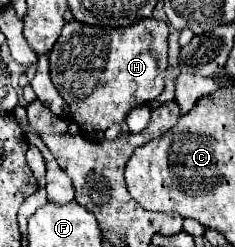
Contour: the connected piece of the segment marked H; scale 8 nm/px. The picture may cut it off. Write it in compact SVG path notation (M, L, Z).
M142 18L138 20L134 26L128 26L128 28L102 28L100 32L96 32L96 26L86 26L82 22L66 22L64 28L62 28L62 34L58 38L58 42L54 44L54 50L50 50L50 74L52 74L52 82L54 86L58 88L58 92L62 94L62 98L68 102L68 108L70 108L70 118L74 122L78 122L80 126L84 126L84 130L106 130L110 124L114 122L122 122L126 118L126 114L136 106L136 104L142 104L142 102L152 102L154 98L158 98L158 94L164 90L164 70L166 70L166 38L168 38L168 26L166 22L162 20L156 20L156 18Z

